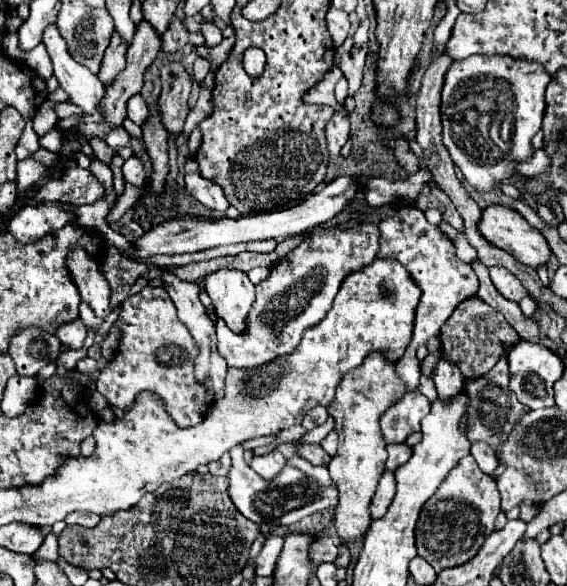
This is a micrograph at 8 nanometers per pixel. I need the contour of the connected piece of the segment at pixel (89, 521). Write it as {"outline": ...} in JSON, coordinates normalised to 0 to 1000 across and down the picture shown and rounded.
{"outline":[[[129,872],[115,882],[115,892],[129,892],[129,896],[146,896],[146,899],[168,899],[175,892],[175,879],[168,875],[153,875],[153,872]]]}

